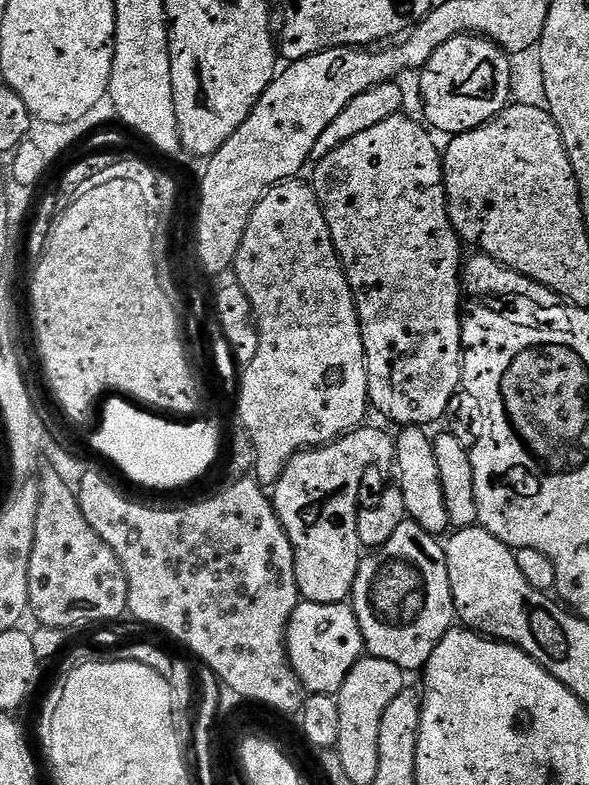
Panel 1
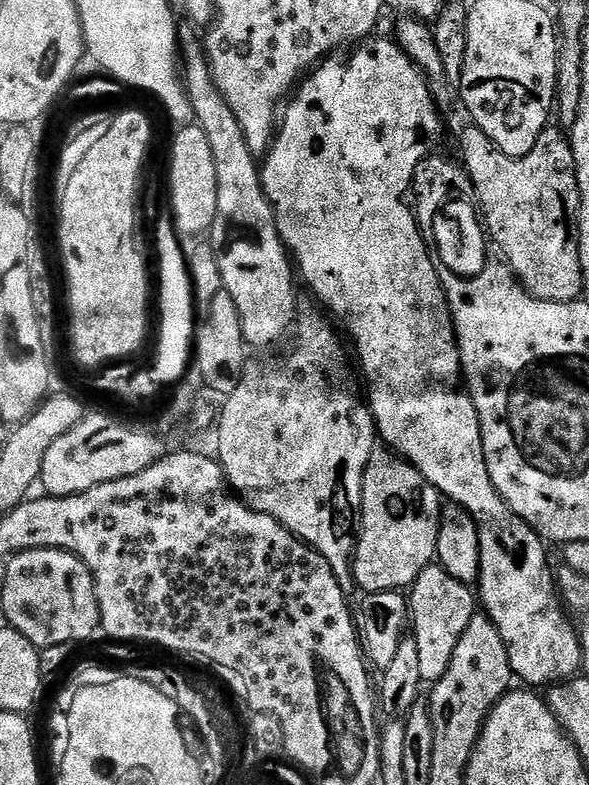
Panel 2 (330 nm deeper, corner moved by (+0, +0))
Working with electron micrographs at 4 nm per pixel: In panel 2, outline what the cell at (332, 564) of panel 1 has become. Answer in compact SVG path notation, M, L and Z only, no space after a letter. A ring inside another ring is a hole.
M380 446L370 454L362 478L358 539L350 573L361 593L411 589L418 574L436 560L442 511L439 502L425 476L395 451Z

